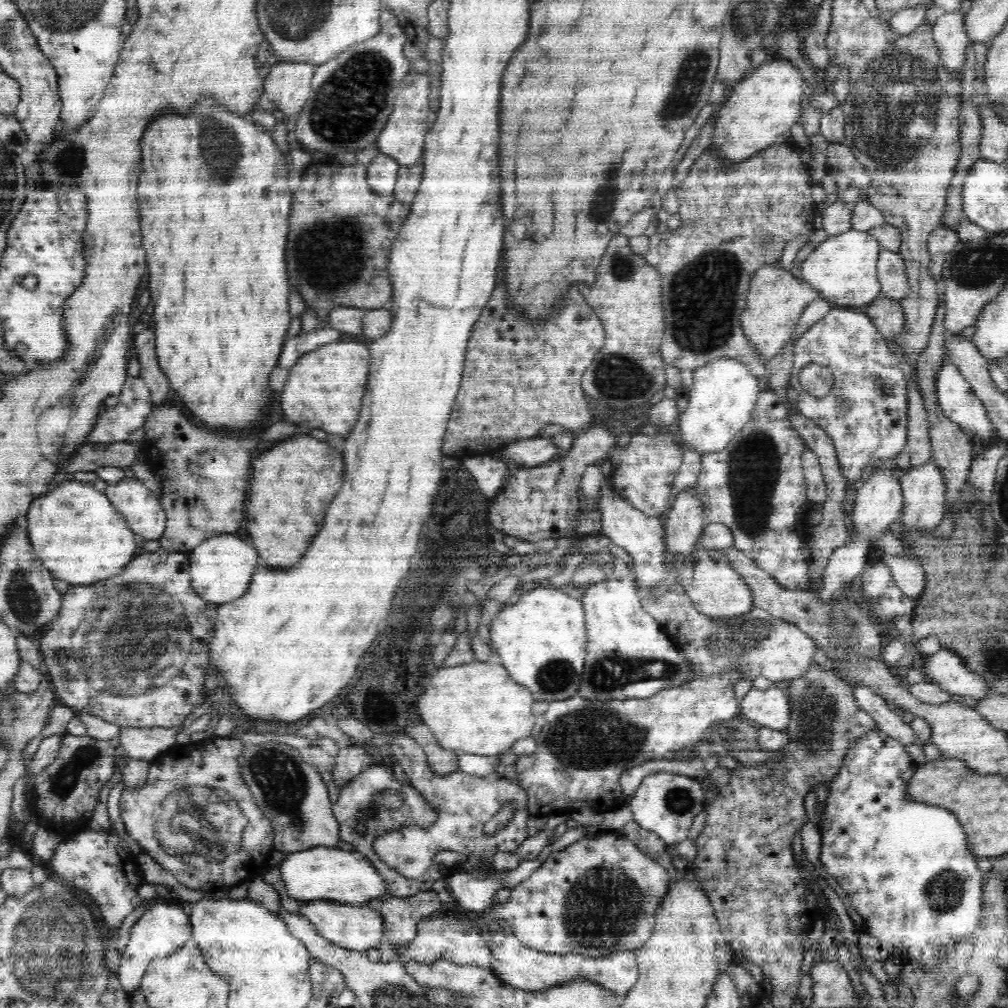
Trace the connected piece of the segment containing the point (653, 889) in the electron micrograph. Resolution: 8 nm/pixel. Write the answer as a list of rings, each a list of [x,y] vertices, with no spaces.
[[[608,829],[603,833],[600,833],[595,837],[584,837],[575,843],[568,845],[561,851],[554,851],[547,856],[547,859],[543,862],[542,866],[530,875],[526,880],[523,880],[519,885],[516,885],[511,890],[511,895],[507,902],[496,902],[495,907],[483,914],[484,920],[490,926],[494,926],[496,923],[502,925],[511,926],[511,930],[514,932],[515,937],[528,948],[533,948],[543,953],[550,954],[581,954],[588,958],[598,958],[608,956],[613,952],[620,952],[623,950],[635,951],[641,946],[646,944],[646,941],[652,936],[652,932],[655,928],[655,912],[660,906],[660,902],[663,901],[664,896],[668,894],[668,882],[671,878],[666,868],[660,866],[660,864],[652,859],[647,853],[640,851],[633,841],[626,839],[621,833],[616,834],[616,830]]]

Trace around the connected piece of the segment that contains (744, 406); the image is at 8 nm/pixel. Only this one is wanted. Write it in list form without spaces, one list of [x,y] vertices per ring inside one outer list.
[[[719,358],[693,370],[693,386],[679,415],[681,444],[702,454],[720,452],[752,418],[763,381],[735,358]]]

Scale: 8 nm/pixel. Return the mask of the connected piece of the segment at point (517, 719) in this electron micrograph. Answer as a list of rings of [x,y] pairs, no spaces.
[[[474,662],[439,666],[432,676],[432,688],[417,698],[417,707],[422,723],[442,748],[490,756],[509,750],[520,739],[532,737],[534,701],[528,687],[512,682],[500,663]]]

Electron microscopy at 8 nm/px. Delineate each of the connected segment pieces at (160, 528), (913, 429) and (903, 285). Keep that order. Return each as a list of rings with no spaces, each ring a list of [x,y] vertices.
[[[124,477],[120,482],[108,484],[104,493],[140,540],[160,540],[166,528],[166,512],[159,496],[140,479]]]
[[[912,380],[908,381],[907,397],[907,443],[904,451],[910,457],[911,466],[915,467],[931,461],[931,438],[924,399],[919,392],[919,386]]]
[[[880,250],[877,271],[881,290],[879,296],[901,301],[909,291],[905,262],[899,254],[890,250]]]

